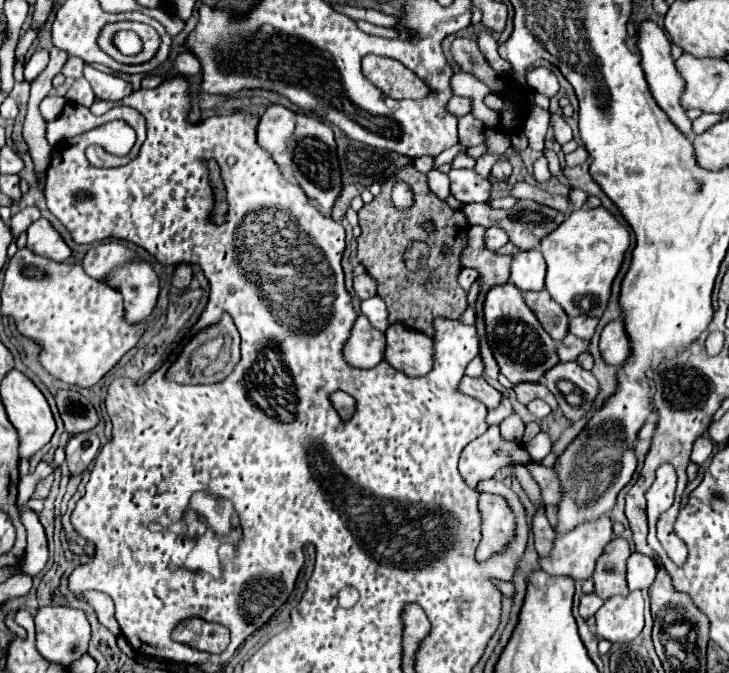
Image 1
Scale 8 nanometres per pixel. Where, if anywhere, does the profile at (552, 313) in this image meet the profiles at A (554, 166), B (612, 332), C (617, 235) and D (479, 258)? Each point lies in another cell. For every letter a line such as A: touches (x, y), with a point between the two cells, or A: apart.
A: apart
B: apart
C: touches (557, 303)
D: apart

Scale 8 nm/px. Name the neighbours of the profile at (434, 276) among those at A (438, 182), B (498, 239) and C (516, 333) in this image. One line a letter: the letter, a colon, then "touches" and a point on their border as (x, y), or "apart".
A: touches (431, 189)
B: apart
C: apart

